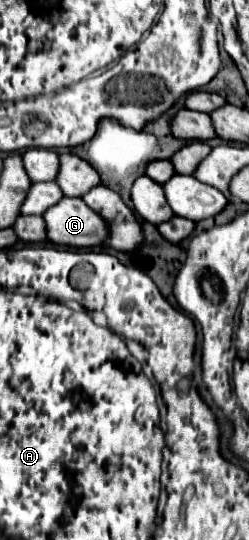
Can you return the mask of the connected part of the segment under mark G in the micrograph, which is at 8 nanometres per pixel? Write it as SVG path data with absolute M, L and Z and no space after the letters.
M62 198L42 214L46 222L46 238L54 244L88 248L100 246L106 236L106 224L82 198Z

